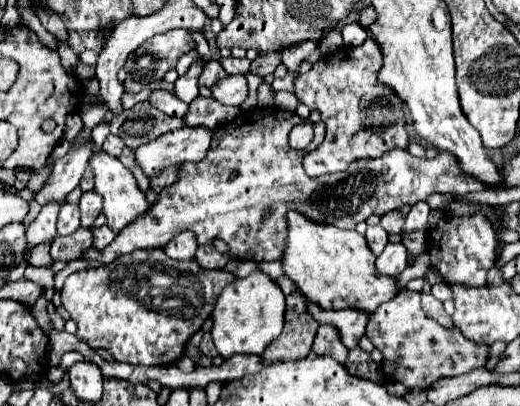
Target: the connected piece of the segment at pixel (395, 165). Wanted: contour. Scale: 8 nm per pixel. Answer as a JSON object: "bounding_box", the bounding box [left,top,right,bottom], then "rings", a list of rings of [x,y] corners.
{"bounding_box":[81,108,485,266],"rings":[[[257,108],[257,112],[245,112],[243,120],[241,118],[235,120],[235,130],[239,132],[229,132],[229,128],[223,126],[221,136],[217,138],[219,144],[215,148],[209,148],[209,154],[201,162],[183,164],[177,182],[161,188],[157,192],[157,202],[149,210],[145,210],[145,214],[141,214],[129,226],[125,226],[105,250],[95,250],[95,246],[83,250],[81,260],[107,266],[115,258],[129,254],[137,248],[159,248],[159,246],[163,248],[181,230],[195,232],[199,244],[211,244],[213,238],[225,240],[233,256],[239,260],[279,260],[285,246],[285,230],[287,230],[285,214],[289,210],[299,210],[301,214],[305,214],[315,222],[329,222],[333,226],[349,230],[355,228],[359,222],[367,220],[371,214],[383,216],[389,210],[399,210],[405,204],[413,206],[415,202],[425,200],[433,192],[449,192],[449,194],[463,196],[469,192],[485,190],[485,186],[481,186],[475,178],[469,178],[469,174],[465,174],[461,166],[457,166],[453,154],[439,152],[435,158],[429,160],[429,158],[415,158],[401,148],[387,150],[383,156],[373,160],[357,160],[343,172],[311,178],[305,174],[301,164],[307,150],[293,150],[287,144],[289,130],[295,122],[297,116],[293,112]]]}

